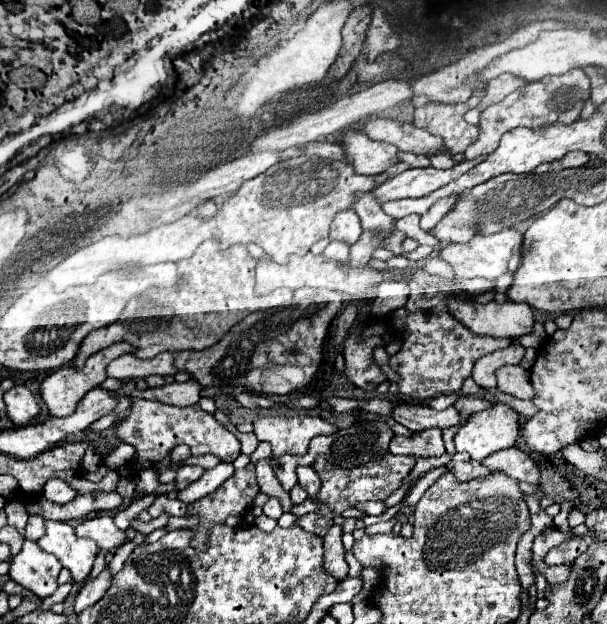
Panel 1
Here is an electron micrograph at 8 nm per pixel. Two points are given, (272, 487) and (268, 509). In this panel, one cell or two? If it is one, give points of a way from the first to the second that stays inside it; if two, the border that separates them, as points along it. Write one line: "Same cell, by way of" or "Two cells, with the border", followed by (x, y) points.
Two cells, with the border (270, 498), (275, 497), (275, 499), (278, 499), (280, 501), (281, 507), (284, 509), (284, 512)

